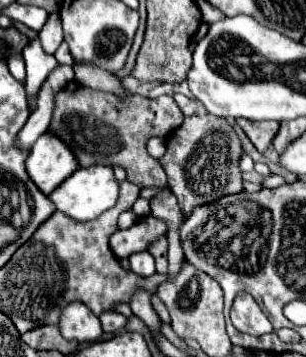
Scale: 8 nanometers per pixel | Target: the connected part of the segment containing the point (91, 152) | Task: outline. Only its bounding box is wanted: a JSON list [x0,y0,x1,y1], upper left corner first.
[50,81,184,187]

